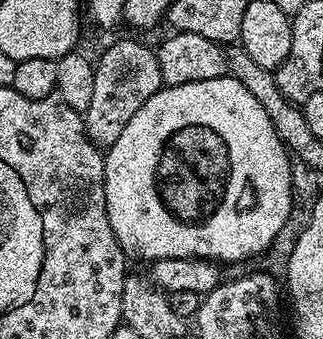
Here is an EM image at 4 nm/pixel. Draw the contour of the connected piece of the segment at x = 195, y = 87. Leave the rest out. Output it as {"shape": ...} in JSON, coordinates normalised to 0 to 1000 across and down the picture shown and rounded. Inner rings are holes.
{"shape":[[[709,218],[653,236],[582,242],[557,254],[508,254],[492,271],[471,277],[471,289],[458,289],[458,301],[446,301],[446,313],[433,313],[433,324],[409,336],[409,351],[396,357],[396,372],[384,372],[372,407],[359,407],[359,419],[347,419],[347,431],[325,440],[322,469],[334,655],[347,655],[347,678],[372,714],[378,740],[406,758],[443,755],[452,773],[508,761],[619,761],[700,782],[724,779],[734,767],[774,767],[783,755],[808,758],[854,702],[854,690],[867,690],[867,667],[879,667],[904,608],[910,563],[898,522],[901,451],[854,395],[817,313],[805,313],[805,301],[793,301],[793,289],[768,277],[762,257]]]}

